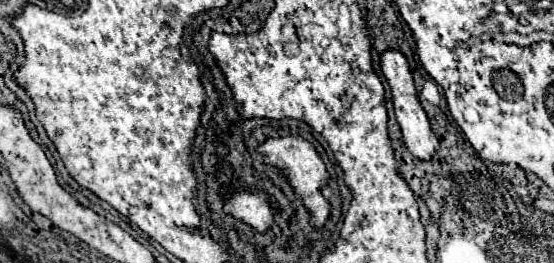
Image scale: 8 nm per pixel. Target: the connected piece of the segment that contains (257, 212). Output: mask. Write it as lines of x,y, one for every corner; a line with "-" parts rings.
235,194
225,202
225,210
259,232
265,232
273,224
273,208
265,194

